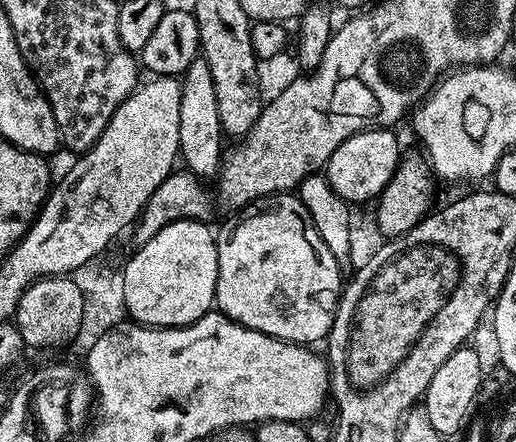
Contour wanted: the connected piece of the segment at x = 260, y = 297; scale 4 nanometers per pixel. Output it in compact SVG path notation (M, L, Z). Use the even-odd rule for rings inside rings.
M294 192L276 193L274 197L264 197L254 202L251 211L252 213L248 217L241 218L232 229L225 230L223 234L220 232L217 237L217 291L215 292L215 305L218 312L224 313L229 319L233 319L253 331L261 331L265 335L276 337L282 341L294 341L296 345L315 343L311 341L322 342L327 334L331 332L335 322L335 313L339 310L341 290L345 285L344 278L339 278L340 261L335 258L333 251L329 251L329 247L325 247L325 239L321 239L321 235L317 235L317 227L313 227L313 219L309 219L309 211L305 211L305 203L301 203Z

